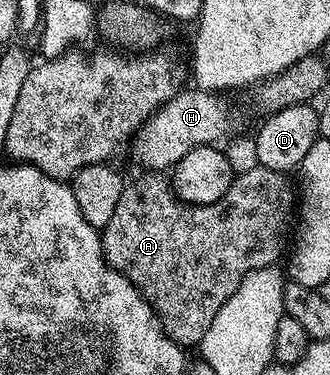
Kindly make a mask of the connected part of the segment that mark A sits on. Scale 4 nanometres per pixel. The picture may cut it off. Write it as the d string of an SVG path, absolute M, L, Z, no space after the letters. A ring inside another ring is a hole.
M258 166L246 173L236 175L230 189L226 189L226 193L218 201L214 201L210 205L198 205L196 207L193 203L183 203L176 196L167 174L147 169L141 170L139 173L141 175L136 175L133 179L129 178L125 182L122 193L118 197L118 205L114 208L114 214L110 216L110 221L102 229L100 240L104 250L104 260L115 271L125 275L143 293L145 301L156 310L156 318L160 321L160 328L168 334L170 339L185 349L195 348L202 341L202 337L206 337L206 329L210 329L218 309L222 309L222 305L226 305L226 301L230 301L230 293L234 293L238 289L238 285L242 285L242 281L249 273L281 262L286 251L286 244L290 239L290 228L294 223L294 187L293 184L292 187L288 184L289 176L285 172Z

